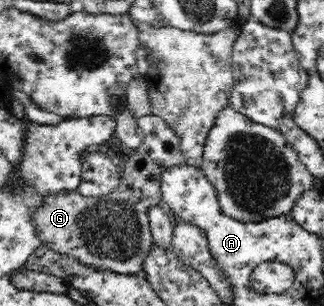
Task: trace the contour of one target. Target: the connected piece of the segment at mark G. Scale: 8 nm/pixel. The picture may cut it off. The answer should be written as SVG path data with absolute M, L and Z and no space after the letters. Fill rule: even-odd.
M148 114L137 117L140 128L144 131L143 144L126 160L124 172L121 172L119 185L112 192L100 196L84 196L80 191L62 189L57 193L46 193L41 198L40 206L30 214L31 224L35 228L35 236L39 240L39 249L49 250L57 256L73 258L83 266L96 272L114 273L114 275L135 276L144 274L144 260L153 248L152 229L149 213L163 202L161 195L161 177L172 166L186 164L182 155L180 140L173 128L159 116Z

